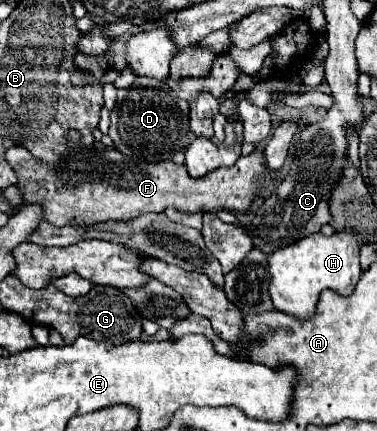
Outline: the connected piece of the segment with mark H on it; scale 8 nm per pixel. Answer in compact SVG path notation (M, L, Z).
M323 233L309 235L297 243L291 243L269 255L269 297L277 311L293 317L307 319L315 313L321 291L331 289L343 297L351 295L359 277L359 245L351 233L335 233L325 237Z

